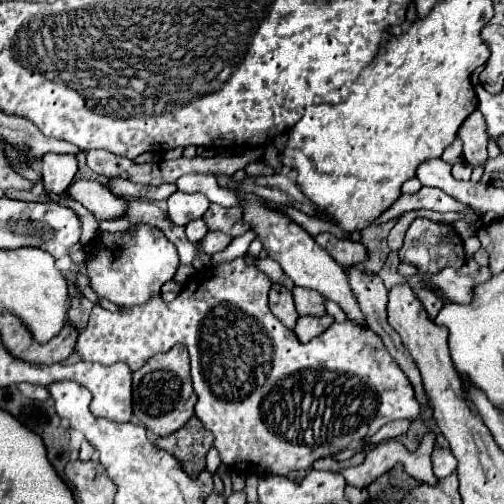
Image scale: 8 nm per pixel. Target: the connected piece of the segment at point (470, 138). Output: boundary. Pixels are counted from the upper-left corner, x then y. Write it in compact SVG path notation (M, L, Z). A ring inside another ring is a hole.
M476 109L460 127L460 135L464 141L464 159L474 169L478 165L486 165L488 161L488 131L484 115Z

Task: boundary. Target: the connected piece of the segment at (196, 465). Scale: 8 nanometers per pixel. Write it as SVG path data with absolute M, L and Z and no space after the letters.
M192 417L176 433L154 439L154 445L168 451L170 455L174 455L182 463L182 469L192 479L196 479L200 475L200 471L204 471L206 453L210 451L212 443L214 443L212 433L206 431L204 425L196 417Z

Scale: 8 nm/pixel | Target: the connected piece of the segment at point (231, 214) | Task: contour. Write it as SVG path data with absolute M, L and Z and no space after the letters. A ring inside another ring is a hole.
M212 203L202 219L206 221L208 231L220 231L232 237L240 237L250 229L242 219L242 207L220 207Z

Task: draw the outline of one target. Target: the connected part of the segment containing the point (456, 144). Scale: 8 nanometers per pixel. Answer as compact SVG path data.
M457 137L454 142L445 149L441 156L442 160L449 164L456 164L463 161L462 141Z

